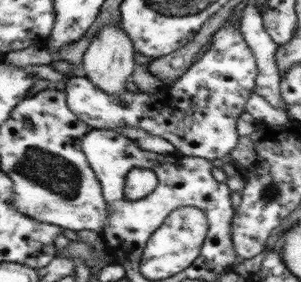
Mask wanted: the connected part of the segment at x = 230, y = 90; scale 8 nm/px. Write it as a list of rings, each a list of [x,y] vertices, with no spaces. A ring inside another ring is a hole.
[[[232,17],[218,29],[212,41],[211,48],[172,85],[151,93],[127,90],[122,95],[127,107],[123,107],[115,96],[100,90],[87,77],[75,75],[66,80],[69,110],[90,128],[139,128],[166,139],[175,146],[177,153],[187,157],[225,160],[241,136],[238,120],[245,113],[244,103],[255,89],[258,67],[241,33],[240,23],[234,23]]]

